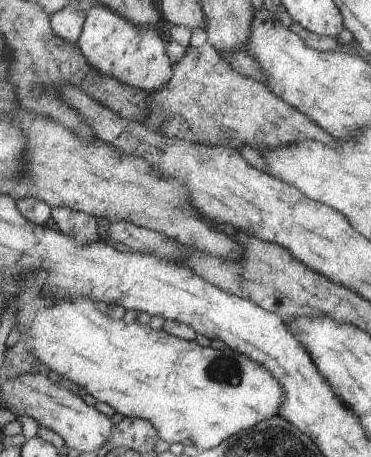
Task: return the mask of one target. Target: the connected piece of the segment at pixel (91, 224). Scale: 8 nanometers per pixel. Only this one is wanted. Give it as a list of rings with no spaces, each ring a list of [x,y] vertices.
[[[57,207],[52,209],[52,219],[63,234],[75,238],[79,244],[93,244],[102,239],[97,234],[97,218],[92,214],[69,207]]]

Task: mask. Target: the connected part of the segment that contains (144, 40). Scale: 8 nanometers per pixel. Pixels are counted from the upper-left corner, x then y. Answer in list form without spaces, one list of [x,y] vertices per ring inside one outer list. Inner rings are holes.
[[[99,2],[86,12],[86,23],[79,38],[79,48],[82,48],[83,54],[95,70],[105,76],[117,78],[123,81],[123,84],[130,84],[151,94],[161,92],[171,84],[174,66],[167,56],[167,44],[160,32],[155,28],[139,28]]]

